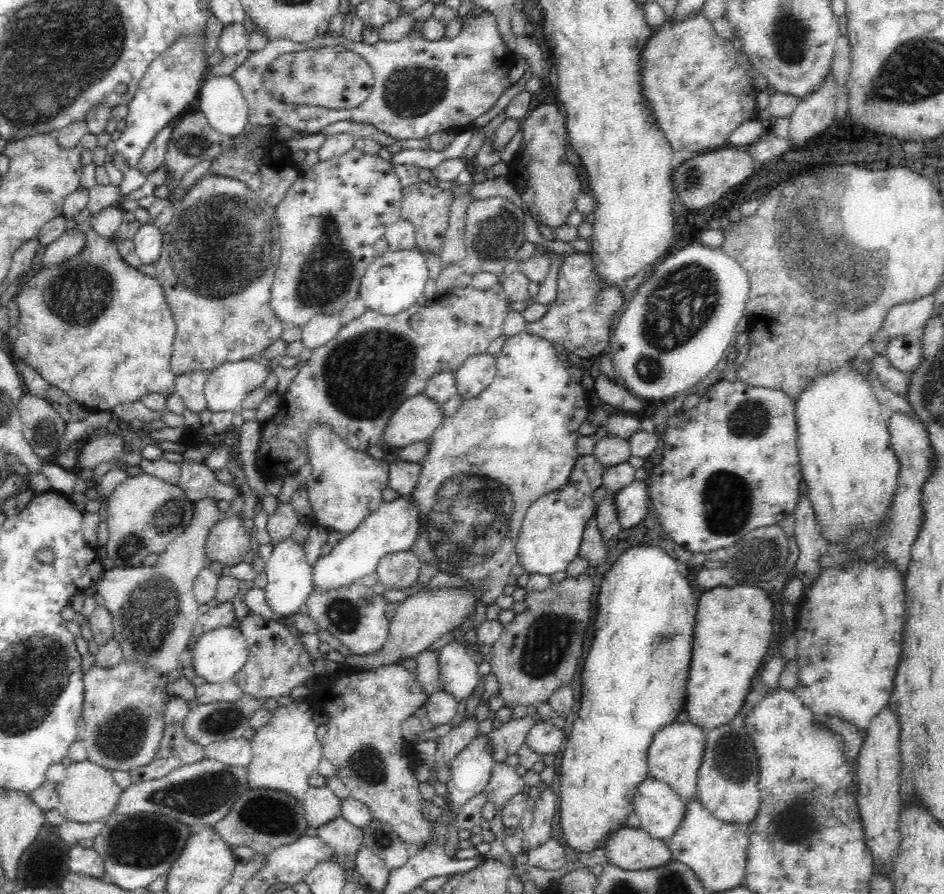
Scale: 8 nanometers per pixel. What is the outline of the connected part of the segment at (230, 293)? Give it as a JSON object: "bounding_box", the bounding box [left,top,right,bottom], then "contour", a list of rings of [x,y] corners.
{"bounding_box":[155,174,287,375],"contour":[[[210,174],[210,176],[200,176],[194,185],[188,190],[180,203],[176,206],[172,217],[172,222],[162,228],[162,250],[158,262],[155,264],[155,279],[162,287],[164,298],[170,307],[171,315],[176,323],[176,334],[173,340],[173,351],[169,362],[170,370],[176,375],[194,372],[194,370],[203,370],[212,372],[222,363],[236,362],[237,360],[248,360],[254,357],[260,357],[272,342],[280,340],[284,329],[287,328],[284,321],[274,313],[270,305],[271,286],[275,274],[275,268],[279,263],[281,255],[281,242],[279,235],[279,225],[276,220],[275,208],[260,198],[254,191],[250,190],[241,180],[228,178],[221,174]]]}

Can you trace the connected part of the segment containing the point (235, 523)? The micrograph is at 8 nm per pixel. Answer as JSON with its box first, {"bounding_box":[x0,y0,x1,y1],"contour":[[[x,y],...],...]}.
{"bounding_box":[204,515,250,567],"contour":[[[240,515],[223,516],[208,532],[204,544],[207,563],[219,562],[223,567],[244,563],[250,537]]]}

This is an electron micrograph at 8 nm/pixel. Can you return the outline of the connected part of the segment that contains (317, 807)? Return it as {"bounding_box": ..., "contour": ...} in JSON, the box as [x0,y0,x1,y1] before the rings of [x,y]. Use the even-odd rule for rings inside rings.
{"bounding_box":[302,784,341,828],"contour":[[[327,784],[310,787],[302,799],[306,823],[312,828],[320,828],[322,824],[341,816],[341,799],[334,795]]]}

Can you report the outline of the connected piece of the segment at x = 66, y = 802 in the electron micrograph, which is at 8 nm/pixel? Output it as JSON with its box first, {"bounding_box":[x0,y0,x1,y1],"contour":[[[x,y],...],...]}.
{"bounding_box":[56,759,123,822],"contour":[[[88,759],[72,763],[66,768],[65,778],[56,784],[59,813],[69,821],[98,822],[105,821],[114,813],[118,796],[123,791],[114,781],[111,771],[98,766]]]}

